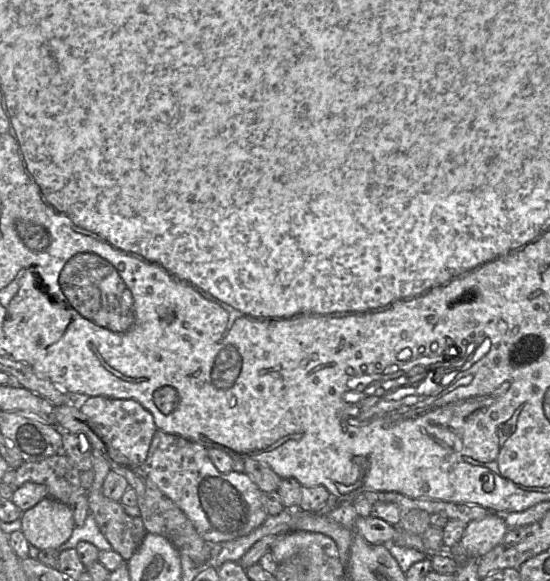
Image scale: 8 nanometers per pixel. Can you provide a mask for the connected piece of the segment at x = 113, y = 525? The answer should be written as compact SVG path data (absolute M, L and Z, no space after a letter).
M92 448L92 469L94 471L94 482L87 492L90 513L94 516L96 524L105 538L109 541L112 549L128 561L139 548L147 531L141 517L133 517L126 513L119 501L111 500L103 494L103 483L110 471L110 465L100 451Z

